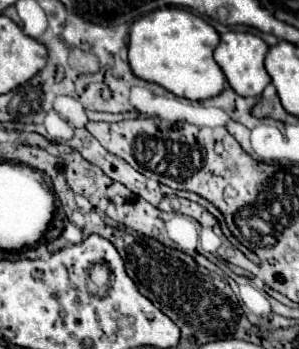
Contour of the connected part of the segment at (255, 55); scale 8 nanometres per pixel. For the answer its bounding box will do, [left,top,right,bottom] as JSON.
[215,31,271,97]

